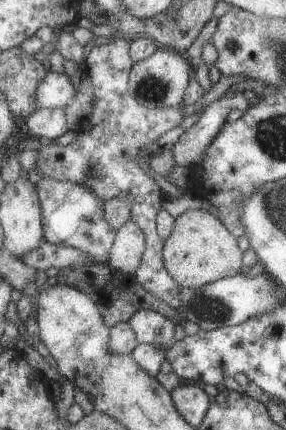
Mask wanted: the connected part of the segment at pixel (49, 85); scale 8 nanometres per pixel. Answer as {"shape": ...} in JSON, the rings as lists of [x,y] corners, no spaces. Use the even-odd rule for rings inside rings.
{"shape":[[[48,72],[44,81],[36,88],[36,106],[40,108],[63,108],[69,103],[75,92],[70,78],[64,73]]]}

